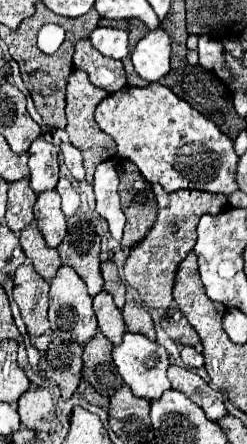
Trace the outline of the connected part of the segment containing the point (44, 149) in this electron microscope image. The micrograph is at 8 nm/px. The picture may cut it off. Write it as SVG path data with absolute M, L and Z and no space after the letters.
M36 138L28 150L30 160L30 188L40 194L56 188L58 182L58 150L44 138Z

